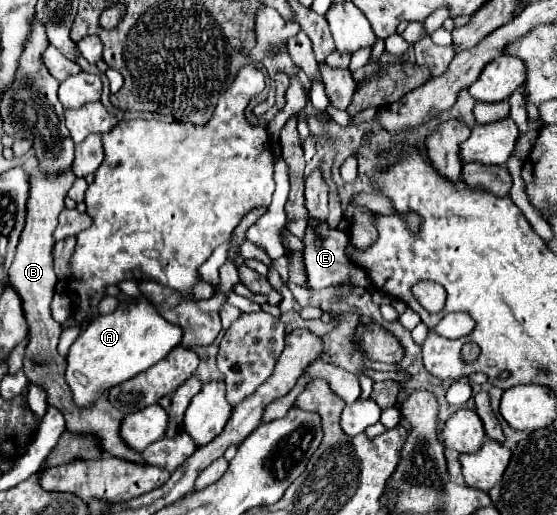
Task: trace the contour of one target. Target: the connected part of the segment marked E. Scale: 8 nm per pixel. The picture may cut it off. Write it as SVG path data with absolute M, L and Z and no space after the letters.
M308 218L306 232L302 236L304 244L304 270L306 270L306 288L308 290L322 290L342 282L342 278L350 278L350 270L346 268L346 244L348 234L336 234L334 228L328 226L326 220Z

